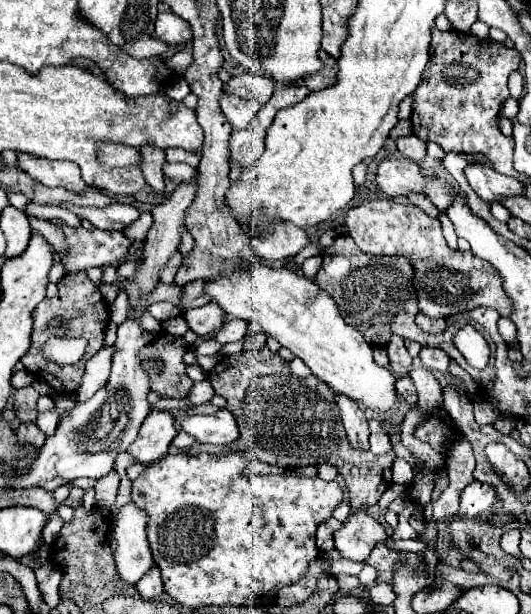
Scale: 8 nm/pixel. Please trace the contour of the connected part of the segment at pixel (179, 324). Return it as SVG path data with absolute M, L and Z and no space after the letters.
M175 317L175 319L165 321L163 323L163 329L167 329L173 335L179 335L179 337L183 337L187 333L187 325L185 325L185 319L183 317Z

